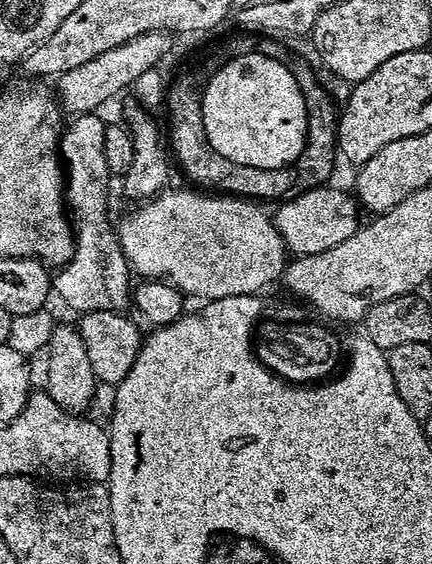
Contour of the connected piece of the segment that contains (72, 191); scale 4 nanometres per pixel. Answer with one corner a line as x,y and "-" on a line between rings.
100,113
78,114
73,122
64,127
59,143
59,153
63,163
63,185
65,188
65,200
68,213
71,215
71,225
75,235
73,258
56,271
51,286
61,297
61,302
71,309
77,310
78,315
90,314
106,310
107,312
125,312
131,306
131,271
129,261
123,256
123,248
119,244
115,233
114,223
109,223
109,181
111,175
107,168
107,160
103,156
103,132
106,119
101,119

